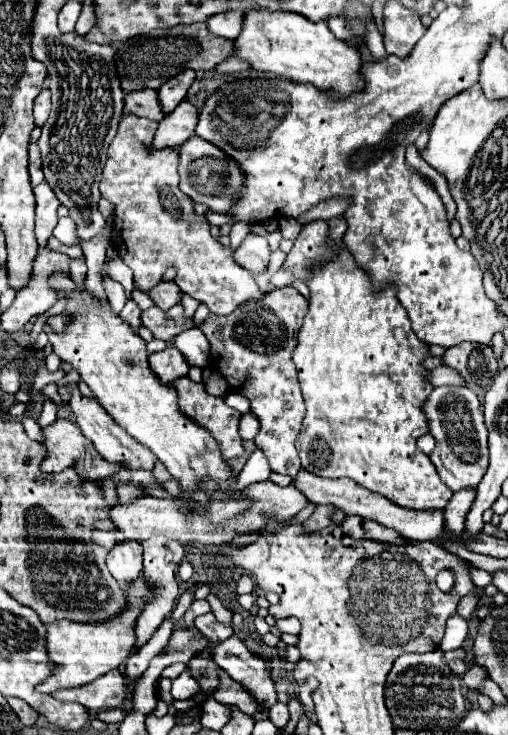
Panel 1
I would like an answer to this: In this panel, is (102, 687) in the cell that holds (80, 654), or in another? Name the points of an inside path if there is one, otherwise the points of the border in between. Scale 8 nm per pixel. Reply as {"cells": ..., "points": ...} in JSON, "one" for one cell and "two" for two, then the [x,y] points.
{"cells":"two","points":[[70,689],[91,683],[94,679],[98,679],[98,677],[102,677],[102,675],[106,675],[110,671],[119,670]]}

